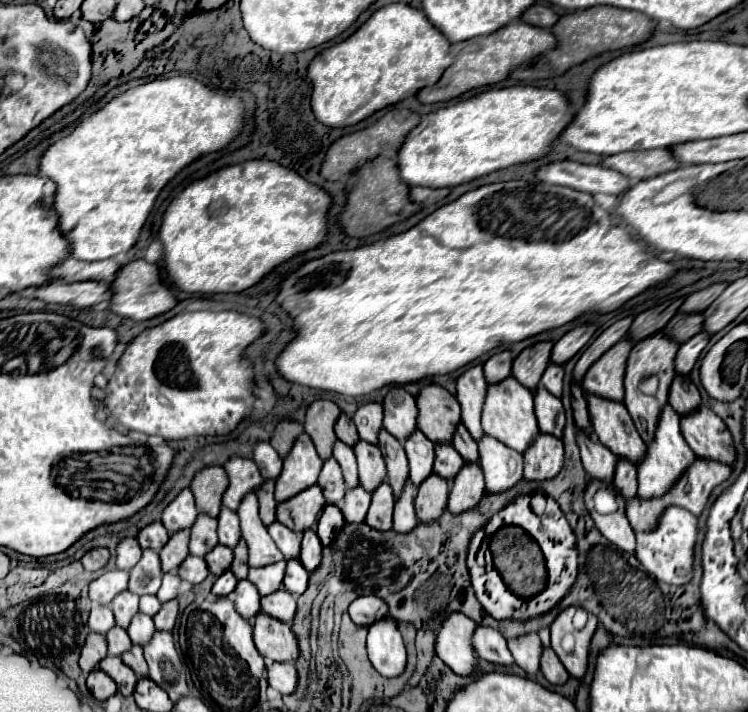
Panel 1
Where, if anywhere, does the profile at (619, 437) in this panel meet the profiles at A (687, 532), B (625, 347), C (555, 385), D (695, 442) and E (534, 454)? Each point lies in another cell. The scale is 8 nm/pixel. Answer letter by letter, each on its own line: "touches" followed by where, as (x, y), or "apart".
A: apart
B: touches (604, 397)
C: apart
D: apart
E: apart

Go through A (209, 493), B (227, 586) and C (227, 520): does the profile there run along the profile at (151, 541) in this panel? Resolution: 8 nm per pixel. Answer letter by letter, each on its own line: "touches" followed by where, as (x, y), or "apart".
A: apart
B: apart
C: apart

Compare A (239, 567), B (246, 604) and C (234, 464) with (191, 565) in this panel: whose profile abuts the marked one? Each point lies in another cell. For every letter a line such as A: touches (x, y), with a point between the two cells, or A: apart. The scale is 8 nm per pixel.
A: apart
B: apart
C: apart

